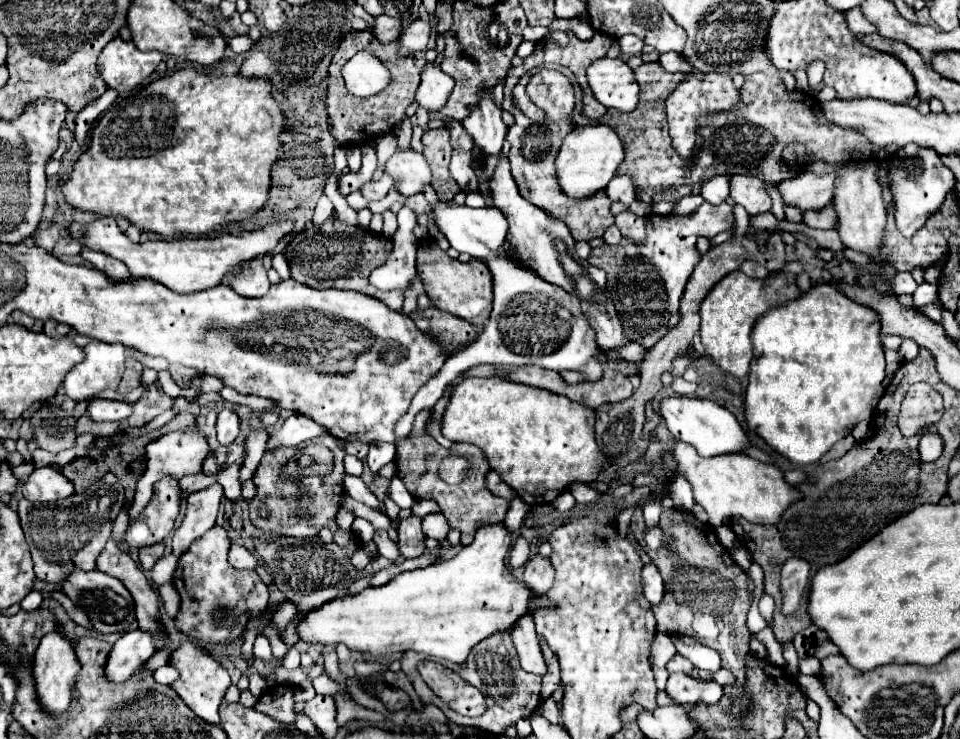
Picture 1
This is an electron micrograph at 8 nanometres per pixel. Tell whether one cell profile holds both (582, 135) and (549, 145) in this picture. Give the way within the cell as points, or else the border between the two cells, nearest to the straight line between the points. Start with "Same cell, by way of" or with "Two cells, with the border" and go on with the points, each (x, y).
Two cells, with the border (576, 127), (570, 134), (565, 136), (555, 160), (558, 183), (567, 196), (578, 199), (594, 196), (599, 190), (605, 189)

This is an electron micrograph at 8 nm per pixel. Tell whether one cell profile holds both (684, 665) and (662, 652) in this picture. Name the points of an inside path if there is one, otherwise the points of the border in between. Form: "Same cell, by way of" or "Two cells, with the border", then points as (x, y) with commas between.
Two cells, with the border (670, 675), (667, 672), (666, 665), (668, 664), (668, 661), (671, 660), (673, 656), (675, 656), (676, 653)

